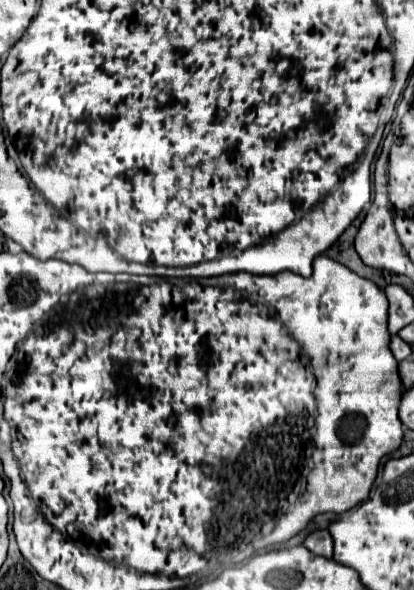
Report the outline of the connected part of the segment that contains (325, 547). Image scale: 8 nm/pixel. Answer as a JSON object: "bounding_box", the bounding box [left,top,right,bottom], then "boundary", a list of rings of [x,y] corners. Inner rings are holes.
{"bounding_box":[304,530,332,558],"boundary":[[[314,530],[312,534],[306,536],[304,546],[316,556],[332,558],[332,538],[330,538],[328,530]]]}

